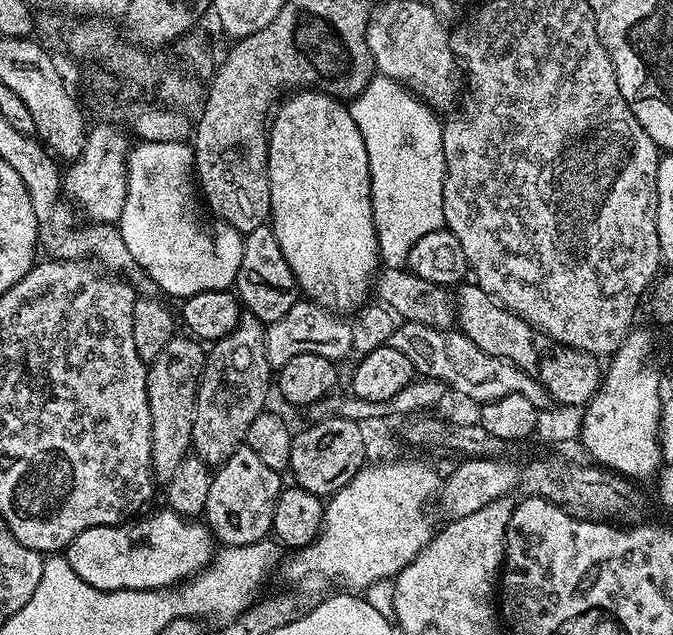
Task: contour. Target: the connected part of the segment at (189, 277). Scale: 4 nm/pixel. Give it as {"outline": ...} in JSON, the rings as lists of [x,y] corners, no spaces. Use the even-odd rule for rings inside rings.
{"outline":[[[140,142],[128,153],[126,206],[122,206],[122,218],[118,221],[122,242],[126,242],[130,258],[138,262],[138,266],[157,289],[161,288],[166,295],[180,296],[179,298],[202,294],[206,290],[231,289],[236,283],[238,266],[242,266],[244,236],[227,224],[212,223],[213,225],[208,224],[204,228],[205,213],[194,191],[193,180],[194,153],[191,143]]]}

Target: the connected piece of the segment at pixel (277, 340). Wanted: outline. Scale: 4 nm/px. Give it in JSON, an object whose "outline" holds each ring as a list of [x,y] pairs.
{"outline":[[[307,298],[297,299],[294,306],[290,306],[289,312],[278,318],[278,322],[267,325],[266,335],[268,337],[268,361],[274,370],[279,370],[290,362],[297,354],[322,354],[322,358],[333,362],[340,362],[344,355],[352,352],[352,326],[343,315],[330,312],[320,304],[314,304]]]}

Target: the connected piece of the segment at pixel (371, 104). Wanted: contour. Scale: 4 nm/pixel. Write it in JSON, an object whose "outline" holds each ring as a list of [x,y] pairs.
{"outline":[[[373,75],[372,81],[351,101],[350,111],[362,138],[366,142],[370,170],[370,198],[380,258],[384,268],[404,268],[408,251],[418,238],[445,227],[444,222],[444,126],[439,116],[409,88],[389,76]]]}

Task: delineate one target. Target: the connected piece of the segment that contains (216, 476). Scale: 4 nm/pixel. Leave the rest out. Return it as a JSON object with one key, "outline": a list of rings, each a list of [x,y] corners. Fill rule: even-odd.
{"outline":[[[246,446],[234,450],[224,464],[213,471],[210,494],[202,513],[208,531],[221,545],[233,548],[265,539],[271,533],[274,506],[282,491],[281,473],[270,470],[258,459],[258,454]]]}

